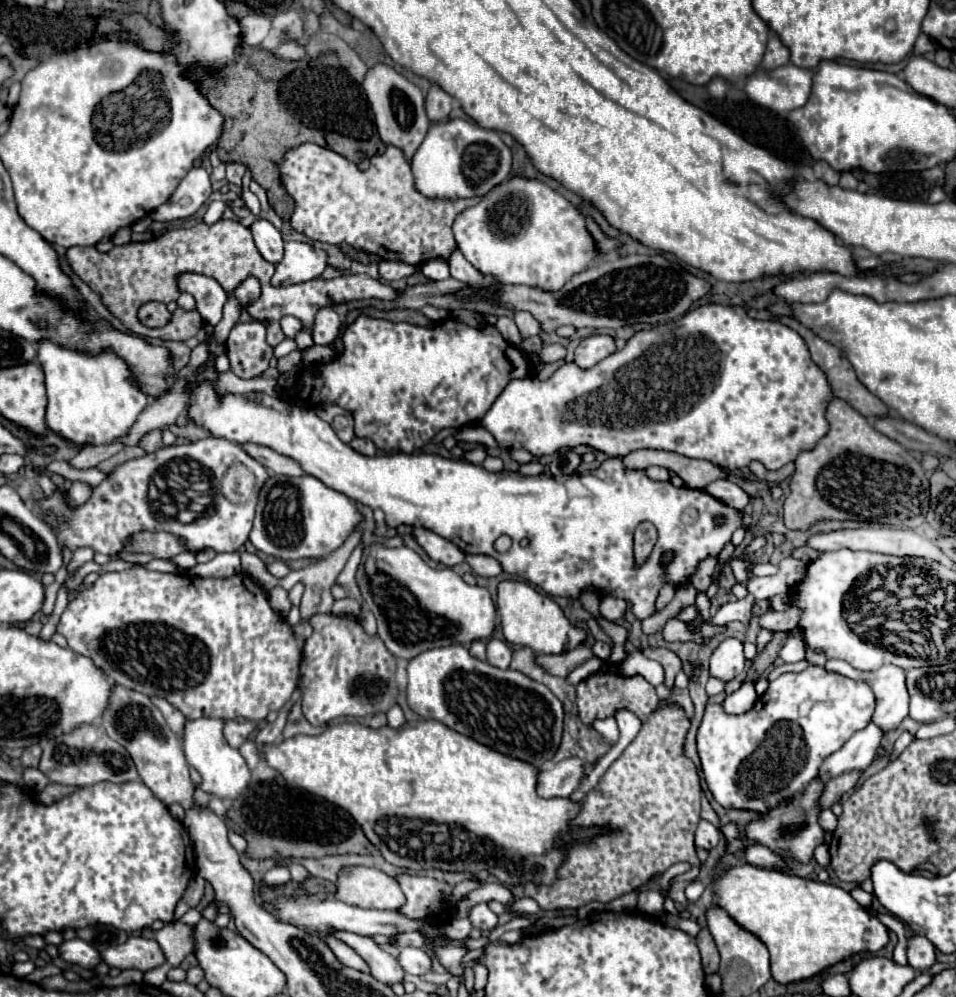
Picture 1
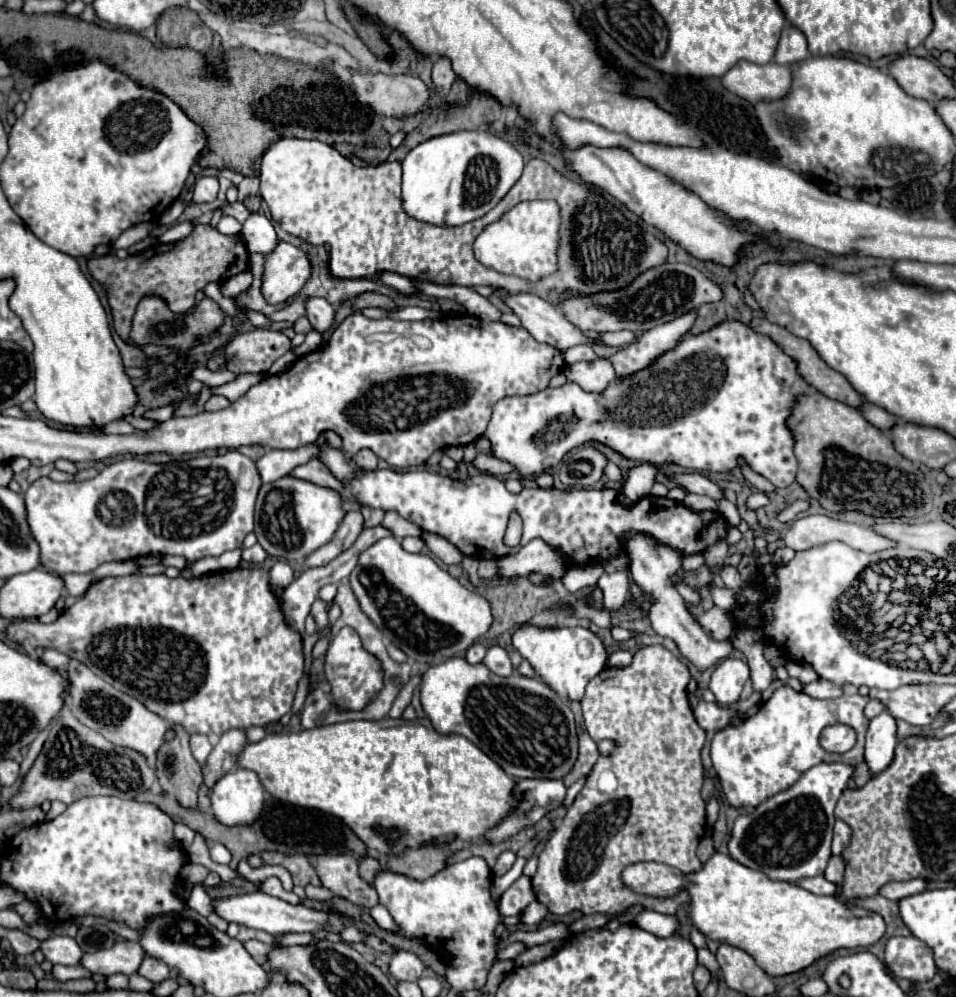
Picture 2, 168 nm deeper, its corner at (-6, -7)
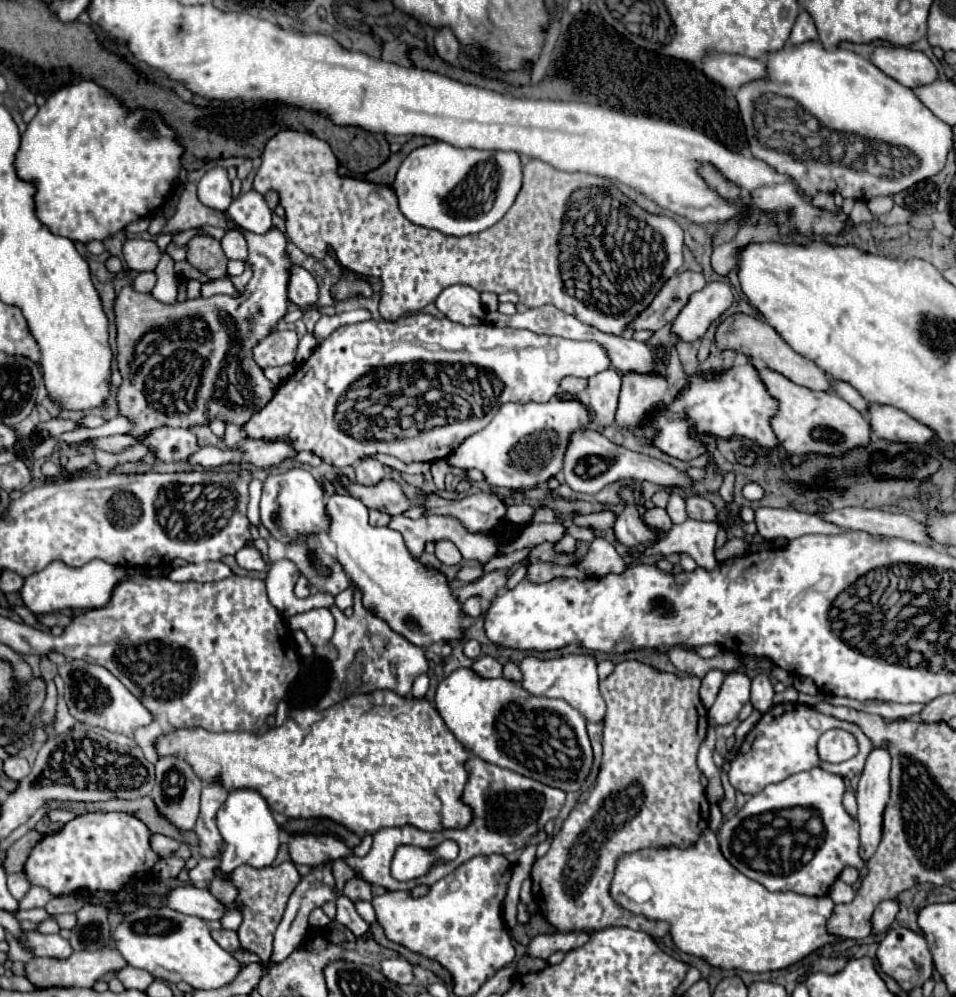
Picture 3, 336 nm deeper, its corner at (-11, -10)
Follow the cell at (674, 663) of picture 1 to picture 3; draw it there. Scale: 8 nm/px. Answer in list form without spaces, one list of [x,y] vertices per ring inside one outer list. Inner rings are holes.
[[[624,661],[600,681],[600,693],[608,705],[604,717],[604,757],[596,783],[580,795],[576,807],[564,821],[558,835],[554,835],[546,855],[536,859],[532,867],[532,897],[550,925],[558,931],[584,931],[594,933],[614,925],[640,929],[652,939],[660,939],[668,933],[668,925],[662,921],[650,921],[620,909],[610,899],[610,881],[614,875],[616,859],[622,853],[632,853],[646,847],[684,847],[694,843],[708,827],[708,799],[700,783],[700,769],[696,755],[706,739],[708,711],[698,697],[698,677],[676,677],[672,673],[658,673],[638,661]]]

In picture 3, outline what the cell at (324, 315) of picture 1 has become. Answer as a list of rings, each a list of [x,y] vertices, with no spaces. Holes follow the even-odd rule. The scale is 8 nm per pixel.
[[[298,265],[290,267],[290,277],[288,277],[288,297],[292,303],[298,307],[314,307],[318,301],[318,285],[314,277]]]

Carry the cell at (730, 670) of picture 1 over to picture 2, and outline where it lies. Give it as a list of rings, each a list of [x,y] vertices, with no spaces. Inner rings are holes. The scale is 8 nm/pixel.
[[[725,658],[711,674],[709,690],[715,694],[719,704],[731,706],[739,700],[747,678],[749,678],[749,666],[743,660]]]

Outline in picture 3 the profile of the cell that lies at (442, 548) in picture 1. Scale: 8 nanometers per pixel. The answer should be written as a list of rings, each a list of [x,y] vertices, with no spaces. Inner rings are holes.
[[[438,541],[436,543],[436,557],[444,565],[458,565],[462,561],[462,555],[460,555],[460,551],[456,549],[456,545],[452,541]]]

